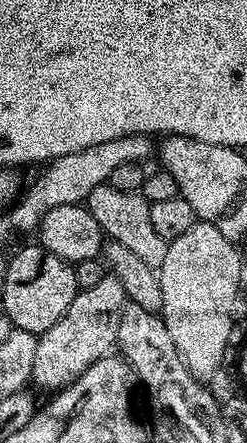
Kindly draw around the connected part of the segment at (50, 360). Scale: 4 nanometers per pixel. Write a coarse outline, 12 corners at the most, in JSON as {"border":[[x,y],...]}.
{"border":[[110,272],[38,335],[31,382],[58,392],[116,349]]}

